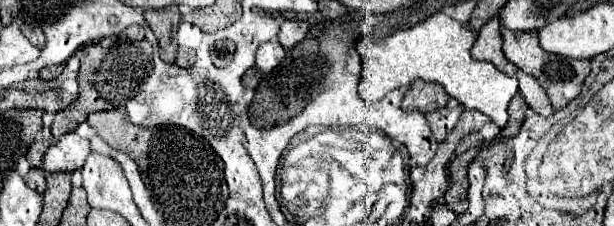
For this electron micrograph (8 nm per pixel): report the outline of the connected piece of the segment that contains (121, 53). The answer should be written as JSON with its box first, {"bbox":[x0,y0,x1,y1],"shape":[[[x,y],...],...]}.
{"bbox":[52,37,154,139],"shape":[[[108,37],[100,43],[102,45],[88,45],[82,49],[82,57],[80,57],[82,65],[80,65],[80,73],[78,73],[80,95],[68,109],[62,109],[54,115],[52,133],[56,135],[56,139],[64,133],[74,131],[82,121],[86,121],[86,117],[92,111],[108,111],[108,109],[124,107],[132,97],[138,95],[140,85],[146,81],[146,77],[154,69],[152,43],[148,39],[130,41],[130,39],[122,39],[122,37]]]}

